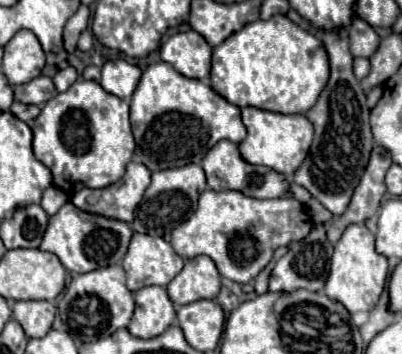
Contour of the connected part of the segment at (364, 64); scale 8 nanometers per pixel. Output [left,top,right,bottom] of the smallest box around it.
[353,59,371,81]

